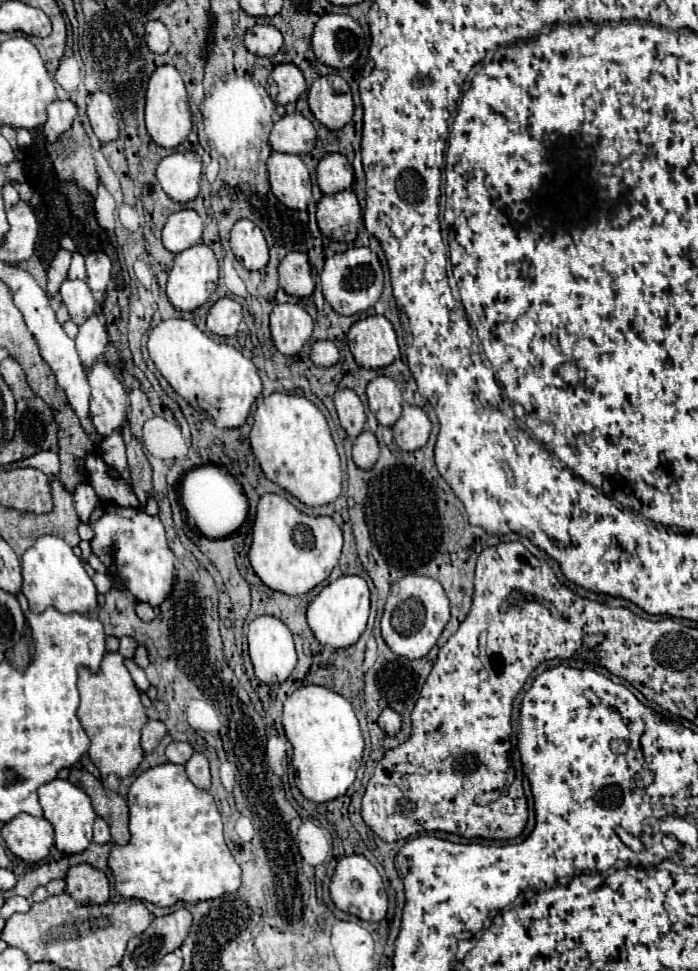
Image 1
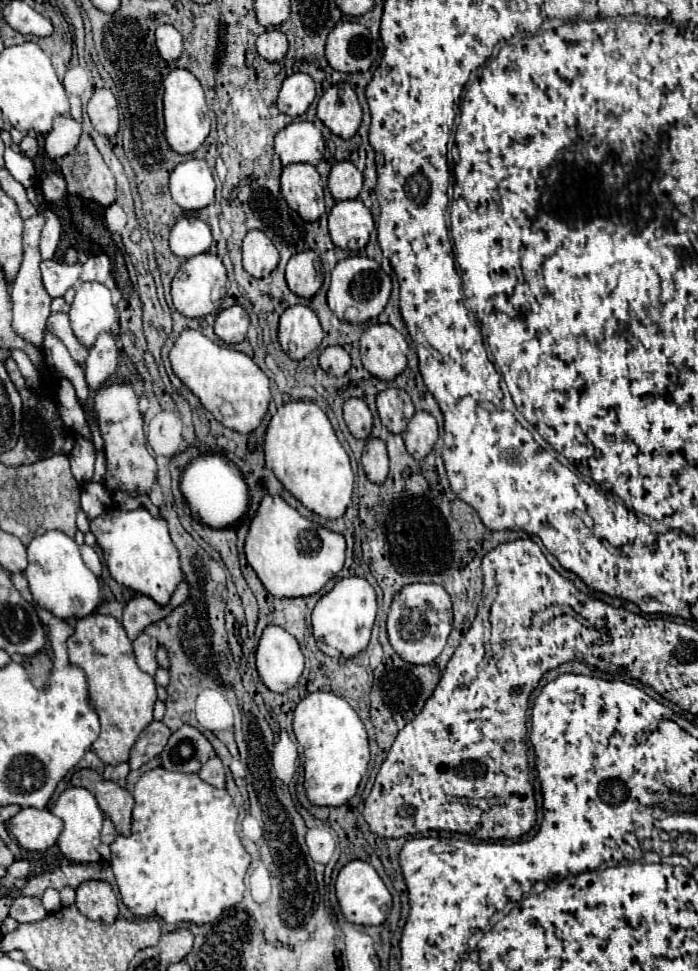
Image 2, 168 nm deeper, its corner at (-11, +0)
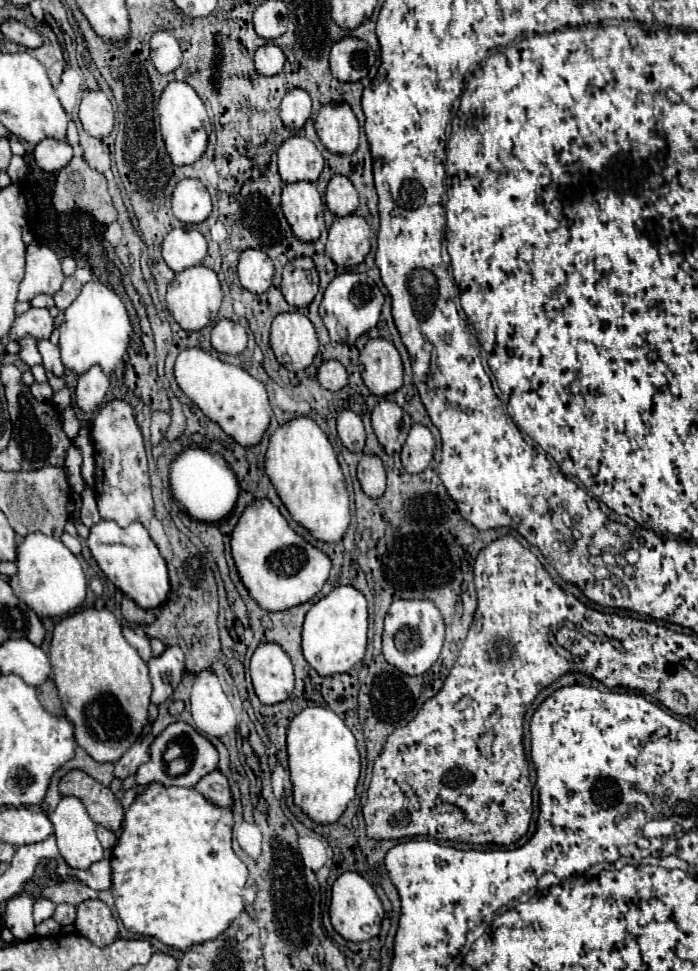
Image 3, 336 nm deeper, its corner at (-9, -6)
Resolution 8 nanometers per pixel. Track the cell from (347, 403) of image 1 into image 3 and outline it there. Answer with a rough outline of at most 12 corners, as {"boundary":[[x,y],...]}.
{"boundary":[[353,410],[337,416],[337,434],[349,452],[365,446],[365,428]]}

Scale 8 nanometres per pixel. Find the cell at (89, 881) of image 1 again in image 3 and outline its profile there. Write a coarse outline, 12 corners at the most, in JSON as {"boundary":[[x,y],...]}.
{"boundary":[[107,904],[77,906],[77,932],[95,946],[117,940],[117,922]]}

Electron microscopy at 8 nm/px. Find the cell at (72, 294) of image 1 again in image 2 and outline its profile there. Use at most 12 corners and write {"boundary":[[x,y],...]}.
{"boundary":[[99,282],[77,286],[69,318],[75,336],[91,346],[115,330],[111,292]]}

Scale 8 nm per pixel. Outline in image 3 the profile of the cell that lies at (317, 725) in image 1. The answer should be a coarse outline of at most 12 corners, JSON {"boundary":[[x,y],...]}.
{"boundary":[[321,706],[287,732],[293,802],[317,824],[355,798],[357,740]]}

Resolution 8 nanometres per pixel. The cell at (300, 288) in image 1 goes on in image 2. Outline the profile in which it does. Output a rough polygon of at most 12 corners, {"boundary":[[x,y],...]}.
{"boundary":[[305,250],[287,264],[289,290],[313,298],[323,286],[319,258]]}

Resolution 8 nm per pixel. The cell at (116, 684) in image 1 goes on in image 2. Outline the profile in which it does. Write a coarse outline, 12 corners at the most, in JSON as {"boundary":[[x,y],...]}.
{"boundary":[[113,616],[77,620],[71,664],[101,720],[93,752],[127,762],[155,680]]}

